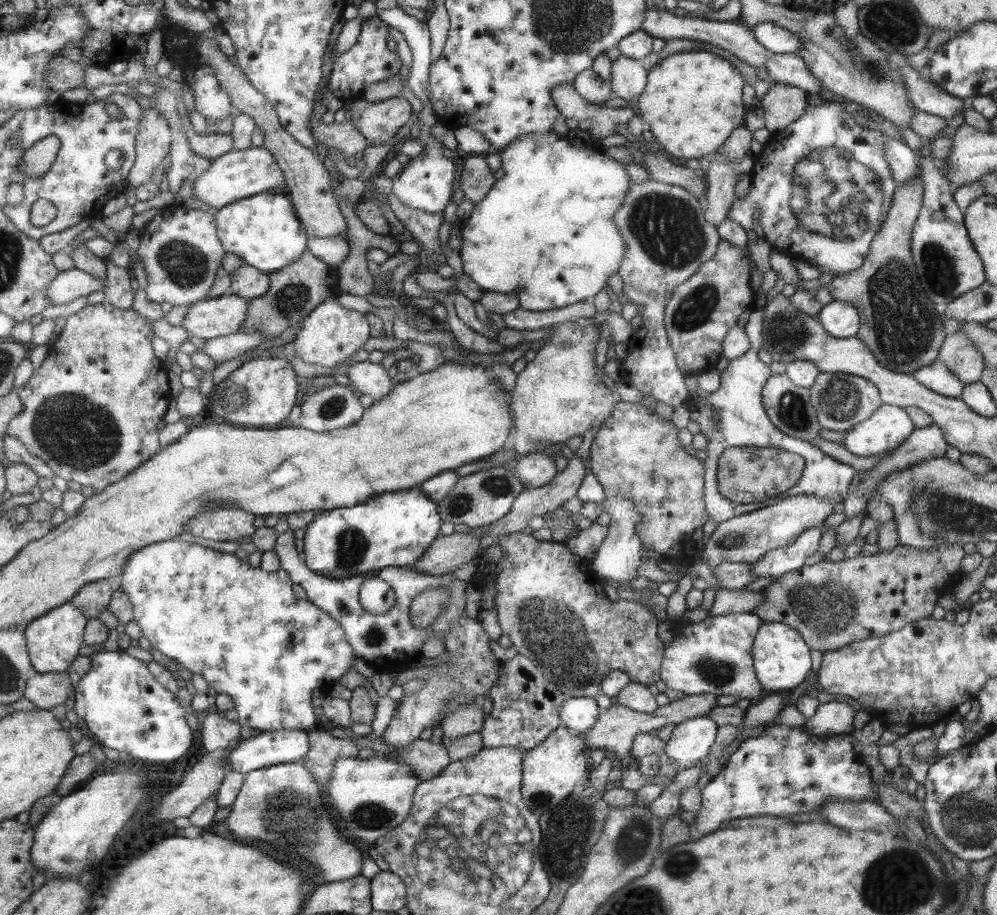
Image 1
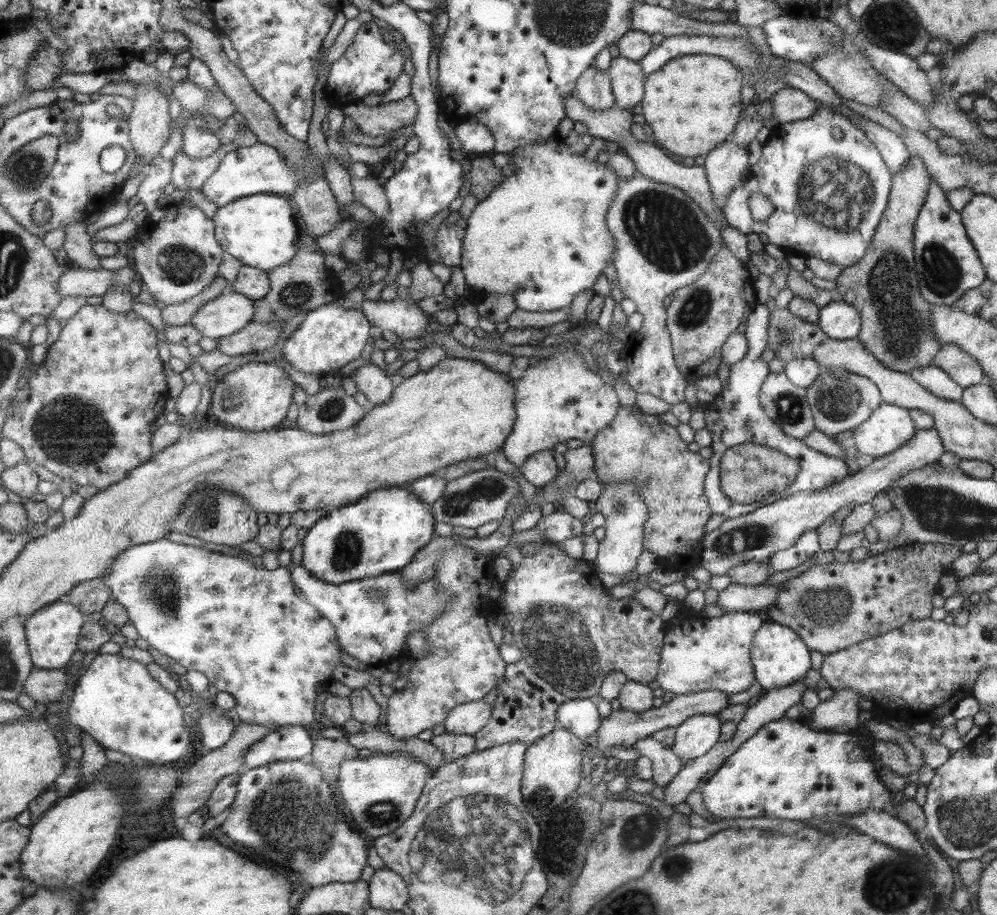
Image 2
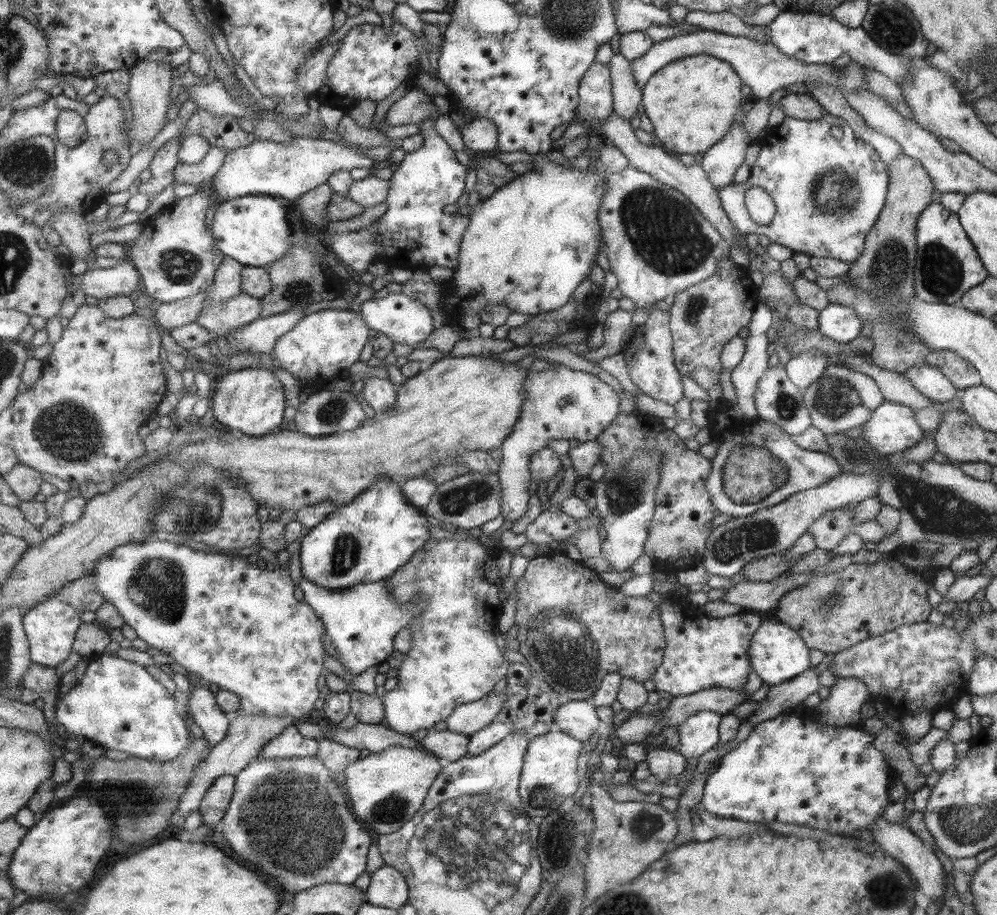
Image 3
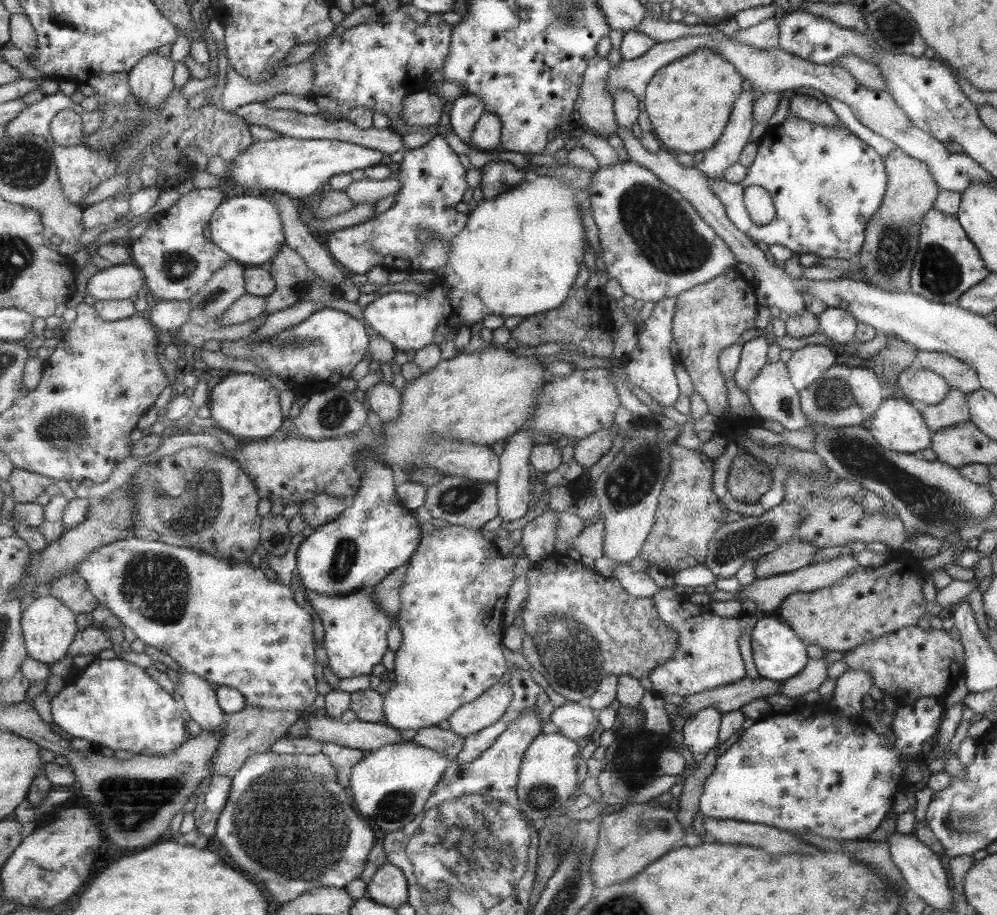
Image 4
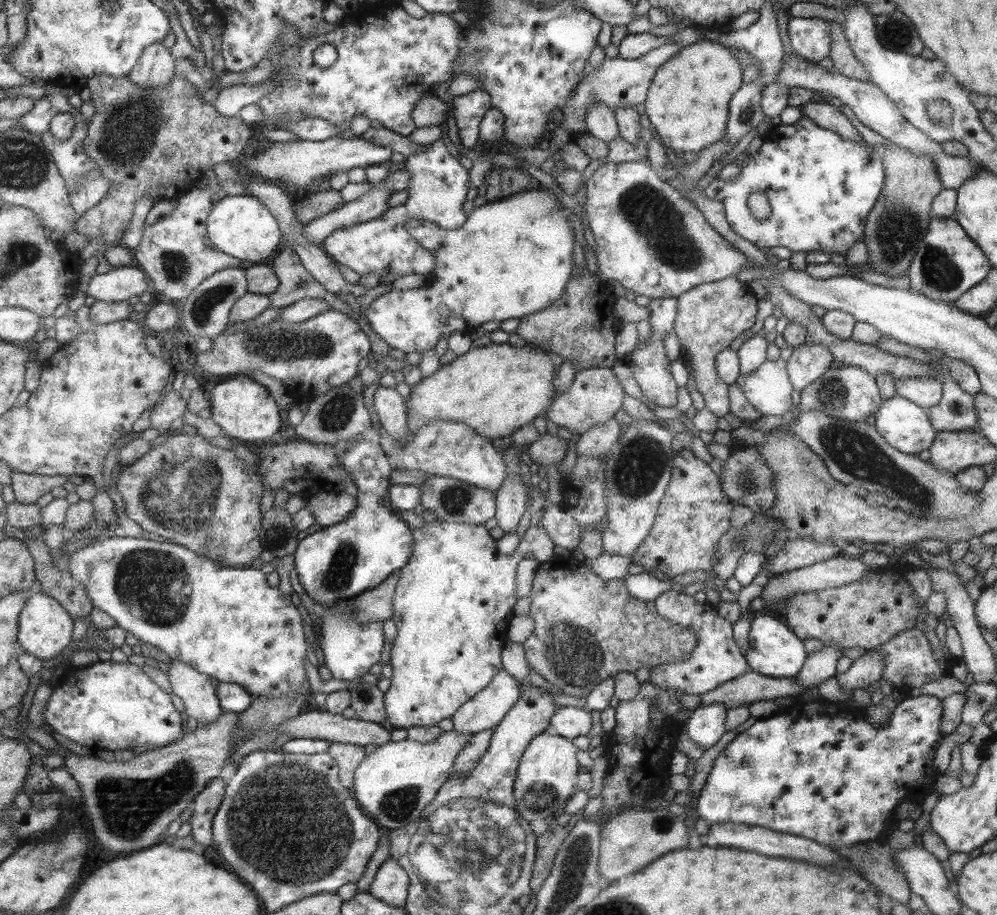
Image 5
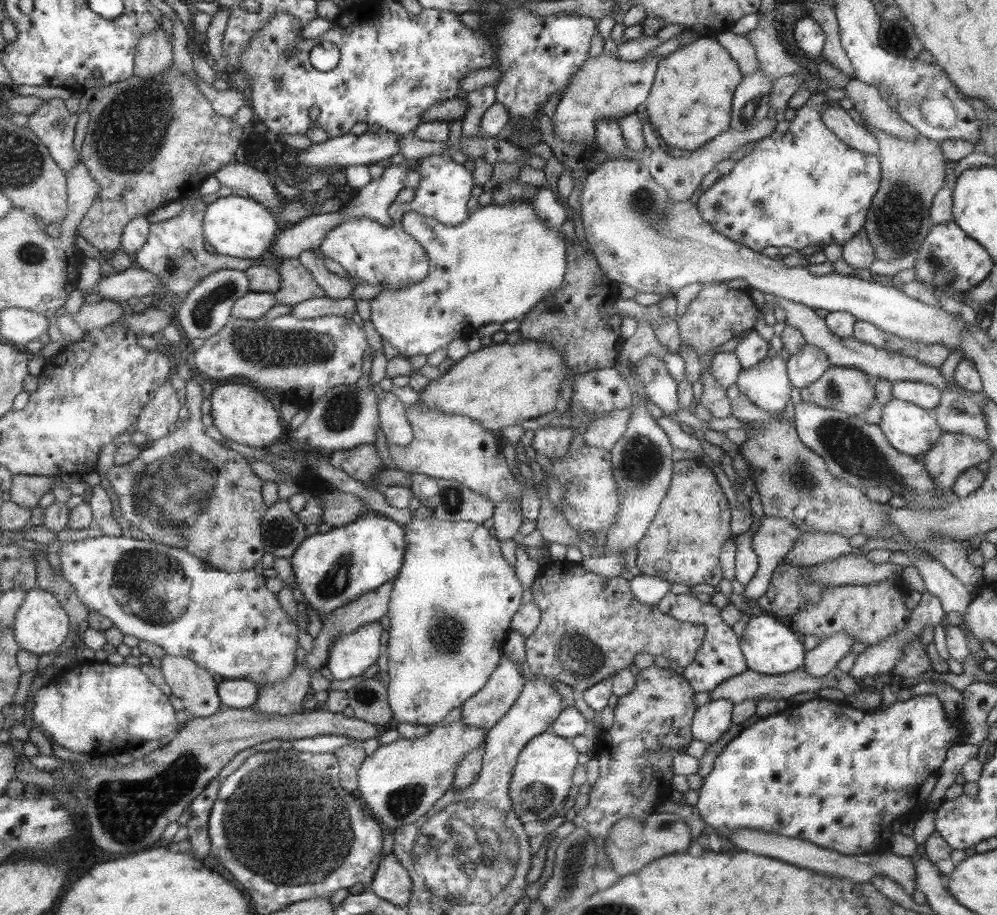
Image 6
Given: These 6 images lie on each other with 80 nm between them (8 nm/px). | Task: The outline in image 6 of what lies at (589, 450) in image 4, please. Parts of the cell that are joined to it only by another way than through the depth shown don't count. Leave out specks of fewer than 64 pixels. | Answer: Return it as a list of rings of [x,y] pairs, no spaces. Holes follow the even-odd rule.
[[[620,409],[591,420],[583,427],[583,444],[608,451],[623,434],[629,416],[628,409]]]

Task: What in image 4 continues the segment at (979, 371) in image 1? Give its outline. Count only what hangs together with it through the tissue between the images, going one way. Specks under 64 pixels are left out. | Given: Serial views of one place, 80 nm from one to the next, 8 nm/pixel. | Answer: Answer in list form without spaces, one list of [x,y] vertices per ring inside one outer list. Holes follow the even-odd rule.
[[[918,350],[915,366],[938,373],[950,388],[955,388],[960,393],[967,394],[981,388],[974,369],[948,354]]]

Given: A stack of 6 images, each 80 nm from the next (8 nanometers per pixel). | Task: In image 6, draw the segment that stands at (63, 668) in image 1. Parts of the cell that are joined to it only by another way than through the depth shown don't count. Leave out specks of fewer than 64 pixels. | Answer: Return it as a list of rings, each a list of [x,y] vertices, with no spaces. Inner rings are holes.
[[[41,588],[28,591],[14,624],[14,633],[21,649],[28,650],[39,656],[51,654],[51,652],[56,652],[55,650],[59,646],[65,644],[70,632],[72,632],[70,616],[54,593]]]

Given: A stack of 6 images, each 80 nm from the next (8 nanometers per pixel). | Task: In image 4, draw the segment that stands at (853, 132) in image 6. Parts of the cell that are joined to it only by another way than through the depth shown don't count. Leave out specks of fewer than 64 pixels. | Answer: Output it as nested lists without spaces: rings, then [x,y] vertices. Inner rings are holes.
[[[793,95],[789,99],[788,114],[792,117],[806,120],[809,123],[846,129],[842,122],[830,111],[825,101],[817,101],[817,99],[808,95]]]

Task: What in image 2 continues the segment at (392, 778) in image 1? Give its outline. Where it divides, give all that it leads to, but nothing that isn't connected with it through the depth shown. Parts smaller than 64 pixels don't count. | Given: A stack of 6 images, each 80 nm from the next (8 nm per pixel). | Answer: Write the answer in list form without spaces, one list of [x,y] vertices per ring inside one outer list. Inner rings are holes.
[[[391,752],[387,755],[372,754],[363,760],[353,758],[345,760],[339,768],[339,784],[336,786],[337,800],[344,812],[347,812],[351,825],[357,832],[367,834],[369,838],[386,835],[401,826],[414,813],[422,789],[430,778],[430,770],[421,761],[409,757],[407,753]]]

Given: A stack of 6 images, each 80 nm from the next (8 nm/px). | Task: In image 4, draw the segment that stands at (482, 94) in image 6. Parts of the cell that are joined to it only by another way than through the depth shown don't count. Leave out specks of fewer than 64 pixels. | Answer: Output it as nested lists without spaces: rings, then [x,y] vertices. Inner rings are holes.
[[[462,94],[451,104],[448,114],[449,126],[468,146],[471,129],[483,112],[481,100],[472,94]]]

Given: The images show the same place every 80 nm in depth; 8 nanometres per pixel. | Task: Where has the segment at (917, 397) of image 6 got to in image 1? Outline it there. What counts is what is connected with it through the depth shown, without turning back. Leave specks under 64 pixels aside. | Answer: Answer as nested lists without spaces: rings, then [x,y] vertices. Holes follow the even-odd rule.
[[[935,360],[929,366],[919,368],[912,377],[921,386],[932,390],[937,395],[959,399],[962,394],[963,382],[941,361]]]

